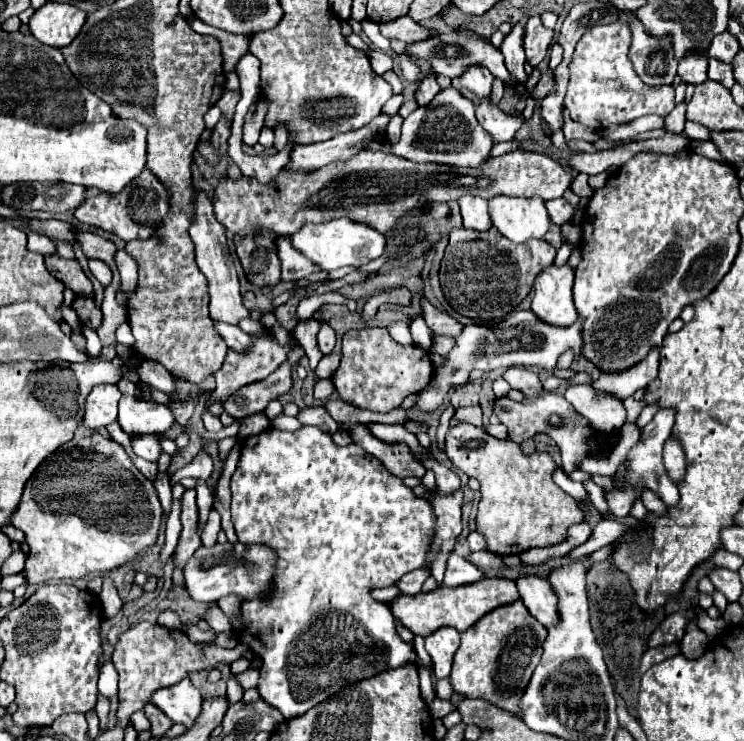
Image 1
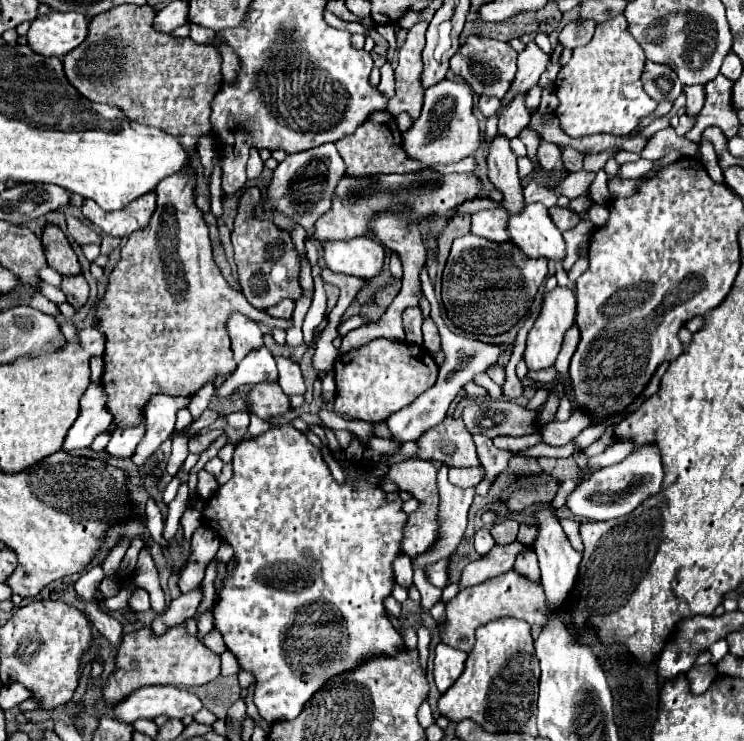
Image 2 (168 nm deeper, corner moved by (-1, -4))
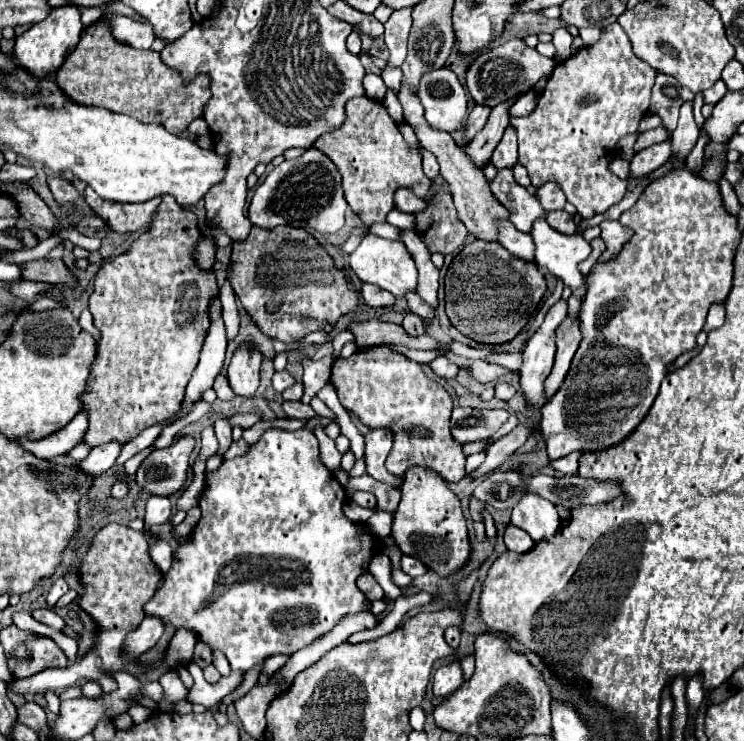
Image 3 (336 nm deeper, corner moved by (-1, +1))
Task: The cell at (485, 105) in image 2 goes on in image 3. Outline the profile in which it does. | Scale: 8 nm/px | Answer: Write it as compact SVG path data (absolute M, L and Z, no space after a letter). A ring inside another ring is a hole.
M475 105L473 107L473 111L469 113L469 119L467 119L467 125L465 125L465 129L467 129L465 131L465 139L467 141L471 141L475 137L475 133L483 129L489 113L491 113L491 109L487 109L485 105Z

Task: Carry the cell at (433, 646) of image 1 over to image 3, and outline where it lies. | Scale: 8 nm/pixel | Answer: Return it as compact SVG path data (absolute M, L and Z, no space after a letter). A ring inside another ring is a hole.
M449 661L441 665L433 675L433 693L435 697L447 697L463 683L463 669L459 661Z

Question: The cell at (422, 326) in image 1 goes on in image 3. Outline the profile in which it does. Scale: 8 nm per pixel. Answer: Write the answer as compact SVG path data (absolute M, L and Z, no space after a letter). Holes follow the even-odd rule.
M377 223L377 225L373 225L373 227L369 227L369 231L371 233L375 233L375 235L381 235L381 237L385 237L385 239L395 239L395 241L401 241L401 229L397 229L397 227L393 227L393 225L389 225L389 223Z

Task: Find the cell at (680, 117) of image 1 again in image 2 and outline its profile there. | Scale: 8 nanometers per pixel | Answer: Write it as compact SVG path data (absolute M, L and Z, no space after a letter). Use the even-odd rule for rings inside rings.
M669 126L657 134L653 134L645 146L645 150L641 152L641 158L645 160L661 160L665 158L669 152L681 152L681 154L687 154L687 156L693 156L697 150L699 150L699 144L693 144L689 142L687 138L679 138L675 134L675 130Z

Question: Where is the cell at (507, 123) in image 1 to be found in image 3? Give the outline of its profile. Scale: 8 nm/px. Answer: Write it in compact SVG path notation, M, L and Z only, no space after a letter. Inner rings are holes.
M499 169L489 187L493 195L509 209L509 219L519 231L529 233L531 223L545 215L539 199L525 187L519 187L511 169Z

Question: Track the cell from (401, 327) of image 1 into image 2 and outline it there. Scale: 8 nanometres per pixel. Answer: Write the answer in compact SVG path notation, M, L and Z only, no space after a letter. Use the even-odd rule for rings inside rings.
M351 316L351 318L347 318L347 320L341 322L341 326L337 328L337 334L339 334L339 338L343 338L349 330L355 330L355 328L359 328L359 326L365 326L365 324L369 324L369 322L367 322L363 316Z

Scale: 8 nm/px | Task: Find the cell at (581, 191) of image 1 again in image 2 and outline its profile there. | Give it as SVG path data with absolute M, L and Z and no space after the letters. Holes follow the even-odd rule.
M588 193L582 194L581 196L570 201L569 208L577 214L585 213L591 206L592 201Z

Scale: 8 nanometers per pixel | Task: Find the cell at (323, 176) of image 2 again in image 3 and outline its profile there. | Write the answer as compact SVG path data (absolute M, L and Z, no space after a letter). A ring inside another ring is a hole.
M311 147L301 157L283 161L267 175L251 197L251 211L247 217L251 215L251 223L263 229L271 229L275 225L293 225L329 235L343 227L345 209L347 201L343 197L341 177L335 163L321 149Z

